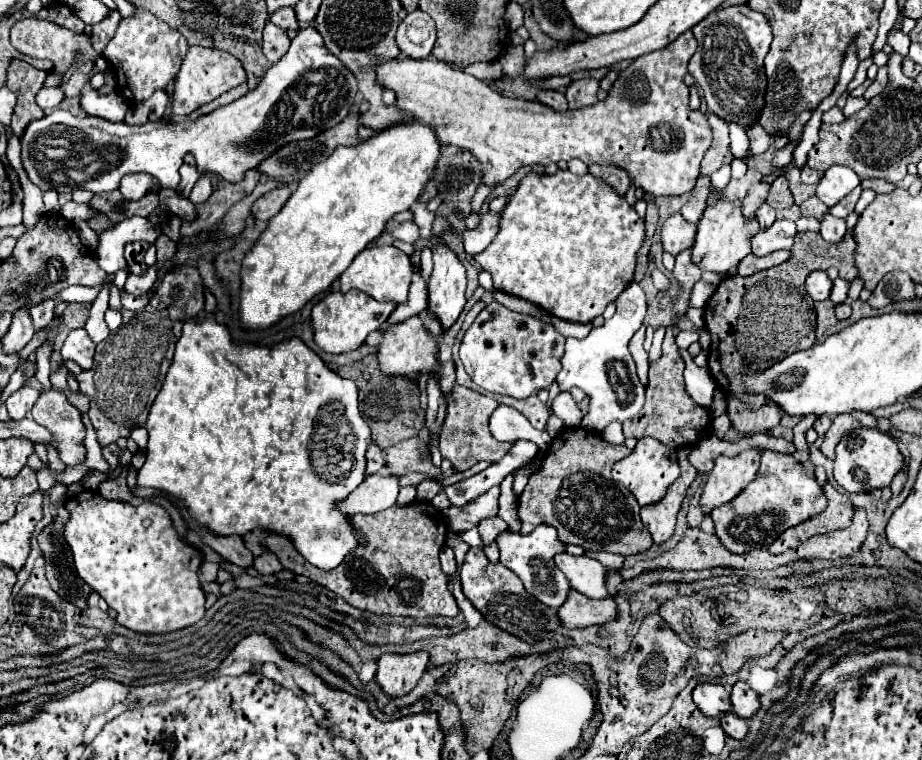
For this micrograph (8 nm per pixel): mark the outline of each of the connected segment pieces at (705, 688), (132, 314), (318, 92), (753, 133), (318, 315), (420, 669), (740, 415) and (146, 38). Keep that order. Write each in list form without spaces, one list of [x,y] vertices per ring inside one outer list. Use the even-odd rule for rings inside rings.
[[[712,683],[698,685],[692,695],[694,695],[696,707],[698,707],[698,709],[702,711],[702,715],[706,715],[706,717],[720,717],[720,715],[732,711],[730,693],[728,693],[728,689],[722,687],[722,685],[712,685]]]
[[[180,267],[180,271],[170,271],[156,295],[148,301],[142,311],[126,311],[120,303],[120,293],[112,285],[110,287],[110,309],[118,309],[122,313],[124,325],[118,327],[108,335],[106,341],[96,345],[94,367],[76,375],[80,391],[90,397],[90,411],[88,417],[94,425],[100,445],[110,445],[120,437],[130,435],[132,429],[144,427],[150,405],[154,403],[160,385],[166,377],[166,371],[172,361],[174,345],[180,339],[182,321],[180,315],[186,319],[200,319],[204,317],[204,287],[196,267]],[[190,291],[190,297],[188,297]],[[144,367],[144,373],[142,373]]]
[[[306,27],[298,31],[288,53],[266,71],[266,75],[256,85],[256,89],[248,91],[244,97],[224,107],[214,109],[212,113],[198,117],[196,121],[184,121],[184,117],[170,115],[168,119],[160,119],[156,123],[126,125],[124,121],[112,123],[100,117],[78,119],[68,111],[54,111],[28,125],[26,133],[22,135],[22,163],[34,185],[38,185],[42,191],[54,189],[58,193],[72,193],[76,189],[88,189],[92,193],[114,191],[118,189],[120,179],[124,175],[142,173],[142,171],[154,175],[162,183],[162,187],[176,189],[178,169],[188,153],[194,155],[196,169],[200,173],[216,173],[230,183],[238,183],[246,171],[256,169],[264,159],[274,155],[280,147],[294,141],[312,139],[320,135],[320,131],[328,131],[330,127],[338,125],[348,115],[356,95],[358,95],[356,77],[340,63],[340,59],[336,59],[324,47],[322,35],[314,27]]]
[[[758,123],[754,127],[750,127],[746,133],[750,137],[750,151],[754,155],[764,153],[772,145],[772,135],[768,135],[768,131],[764,131],[764,127],[760,127]]]
[[[352,289],[348,293],[340,293],[340,291],[328,293],[312,309],[314,341],[326,353],[350,353],[358,349],[372,331],[380,329],[382,323],[386,323],[394,307],[396,307],[394,303],[380,303],[358,289]]]
[[[418,651],[410,655],[386,653],[378,659],[376,681],[388,697],[392,699],[402,697],[416,687],[416,683],[420,681],[420,675],[426,671],[426,665],[428,665],[426,651]]]
[[[736,399],[728,401],[728,415],[732,429],[740,435],[754,435],[754,433],[768,433],[780,423],[780,407],[766,403],[756,411],[736,407]]]
[[[136,9],[134,17],[122,19],[114,39],[104,49],[104,59],[108,59],[110,69],[116,77],[116,89],[130,101],[138,103],[148,99],[158,87],[166,87],[168,81],[176,79],[182,63],[182,53],[188,51],[186,39],[170,29],[166,23],[158,21],[150,11]]]

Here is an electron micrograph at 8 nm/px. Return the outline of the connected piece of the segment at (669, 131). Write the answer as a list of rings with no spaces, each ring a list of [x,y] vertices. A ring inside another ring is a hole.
[[[686,31],[668,47],[638,57],[628,69],[620,73],[618,81],[614,83],[612,91],[604,101],[598,101],[596,105],[584,107],[580,111],[564,113],[552,111],[550,107],[542,107],[542,103],[538,101],[504,97],[498,91],[494,91],[488,83],[482,83],[476,77],[466,75],[462,69],[456,69],[442,61],[394,59],[380,63],[376,73],[380,85],[396,93],[396,103],[400,109],[412,113],[416,119],[420,119],[420,123],[432,127],[442,143],[468,149],[478,157],[484,171],[484,185],[504,183],[510,175],[514,175],[520,167],[526,165],[548,165],[548,161],[558,163],[580,159],[586,165],[598,163],[620,167],[628,173],[634,187],[640,187],[656,197],[672,197],[692,191],[698,179],[700,161],[712,143],[708,115],[690,109],[688,87],[684,85],[684,75],[688,73],[686,67],[694,51],[696,39],[692,31]]]

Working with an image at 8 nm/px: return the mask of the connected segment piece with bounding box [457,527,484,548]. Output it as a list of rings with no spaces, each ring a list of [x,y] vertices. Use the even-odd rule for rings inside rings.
[[[476,527],[464,533],[458,533],[457,536],[461,540],[469,544],[470,547],[481,547],[482,548],[484,546],[480,539],[480,536],[479,536],[479,533]]]

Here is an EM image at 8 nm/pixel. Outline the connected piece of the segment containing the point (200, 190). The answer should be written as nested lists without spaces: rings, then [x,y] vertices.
[[[202,175],[202,177],[198,179],[198,183],[194,185],[194,189],[192,189],[192,193],[190,193],[188,199],[190,199],[194,205],[198,205],[198,203],[204,203],[210,195],[212,195],[210,177],[208,177],[208,175]]]

